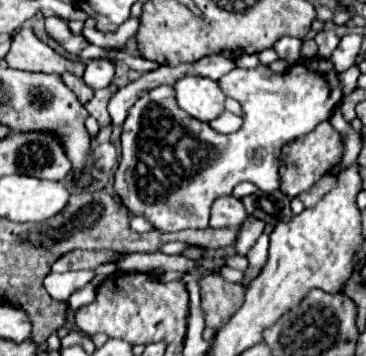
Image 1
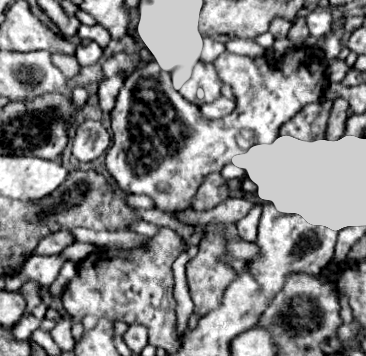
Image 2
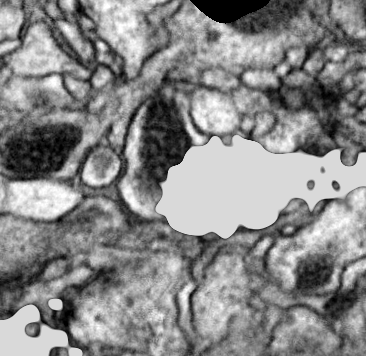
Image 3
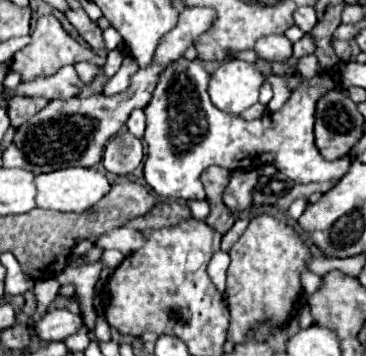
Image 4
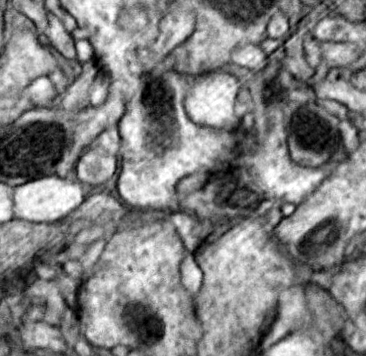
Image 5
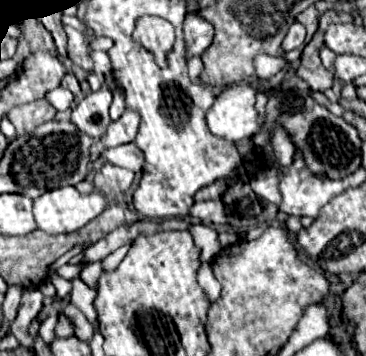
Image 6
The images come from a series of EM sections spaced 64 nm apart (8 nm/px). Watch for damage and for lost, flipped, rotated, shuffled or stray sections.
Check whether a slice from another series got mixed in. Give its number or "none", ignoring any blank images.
none

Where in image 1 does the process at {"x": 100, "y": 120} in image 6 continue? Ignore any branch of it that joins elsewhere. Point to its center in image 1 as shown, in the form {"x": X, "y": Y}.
{"x": 99, "y": 74}

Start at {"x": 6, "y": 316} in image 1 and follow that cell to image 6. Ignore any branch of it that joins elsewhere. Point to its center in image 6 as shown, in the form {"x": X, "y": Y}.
{"x": 75, "y": 353}

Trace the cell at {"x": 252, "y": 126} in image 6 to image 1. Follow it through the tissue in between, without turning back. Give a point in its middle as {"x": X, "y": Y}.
{"x": 200, "y": 97}

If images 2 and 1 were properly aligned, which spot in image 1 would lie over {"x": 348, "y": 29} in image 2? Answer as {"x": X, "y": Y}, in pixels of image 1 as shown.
{"x": 357, "y": 44}

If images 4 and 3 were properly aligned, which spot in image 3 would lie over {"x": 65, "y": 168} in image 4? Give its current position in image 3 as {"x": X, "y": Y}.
{"x": 41, "y": 176}

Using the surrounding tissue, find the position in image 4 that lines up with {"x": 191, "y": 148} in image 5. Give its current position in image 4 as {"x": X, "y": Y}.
{"x": 217, "y": 136}

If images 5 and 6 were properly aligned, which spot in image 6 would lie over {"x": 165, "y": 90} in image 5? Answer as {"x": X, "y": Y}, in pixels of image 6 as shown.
{"x": 183, "y": 102}

